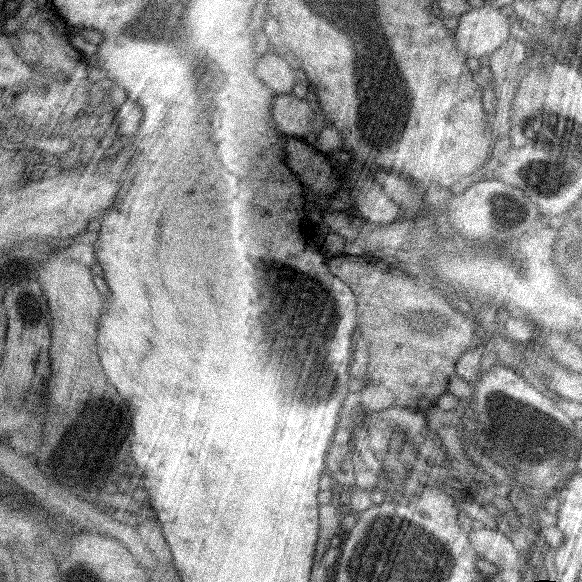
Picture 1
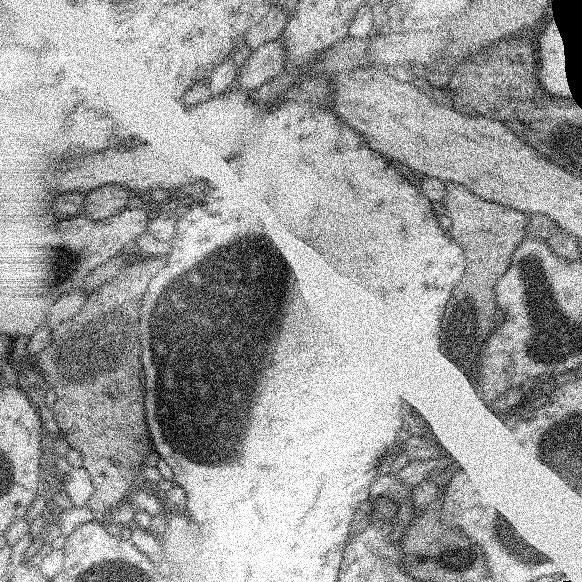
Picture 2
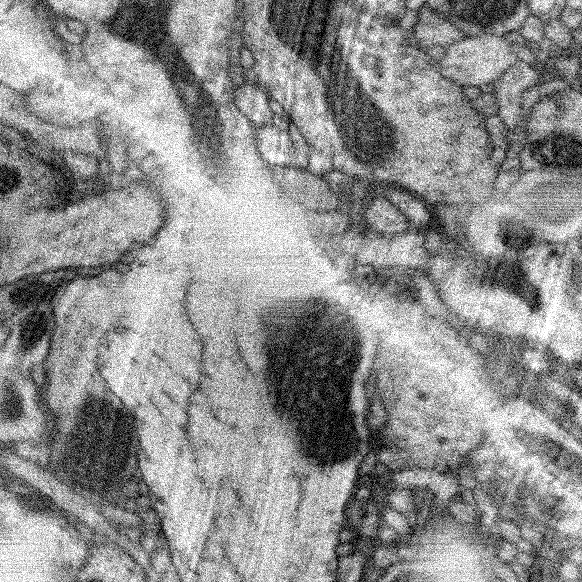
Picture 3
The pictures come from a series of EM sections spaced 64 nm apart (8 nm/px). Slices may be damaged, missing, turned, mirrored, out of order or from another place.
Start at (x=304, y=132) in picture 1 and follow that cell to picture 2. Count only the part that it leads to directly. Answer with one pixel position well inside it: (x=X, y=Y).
(x=258, y=67)

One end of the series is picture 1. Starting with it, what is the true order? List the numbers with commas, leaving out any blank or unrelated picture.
1, 3, 2

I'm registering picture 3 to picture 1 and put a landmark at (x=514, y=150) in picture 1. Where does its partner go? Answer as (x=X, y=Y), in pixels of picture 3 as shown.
(x=522, y=173)

